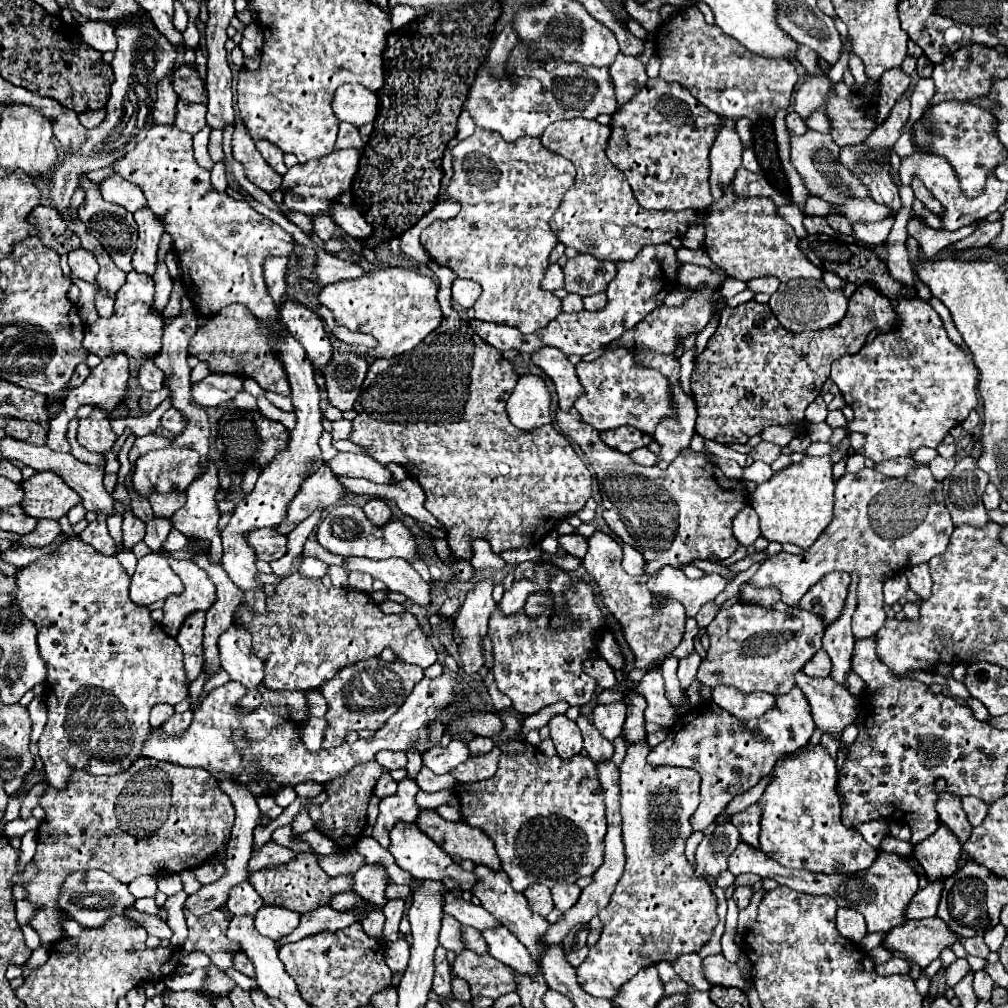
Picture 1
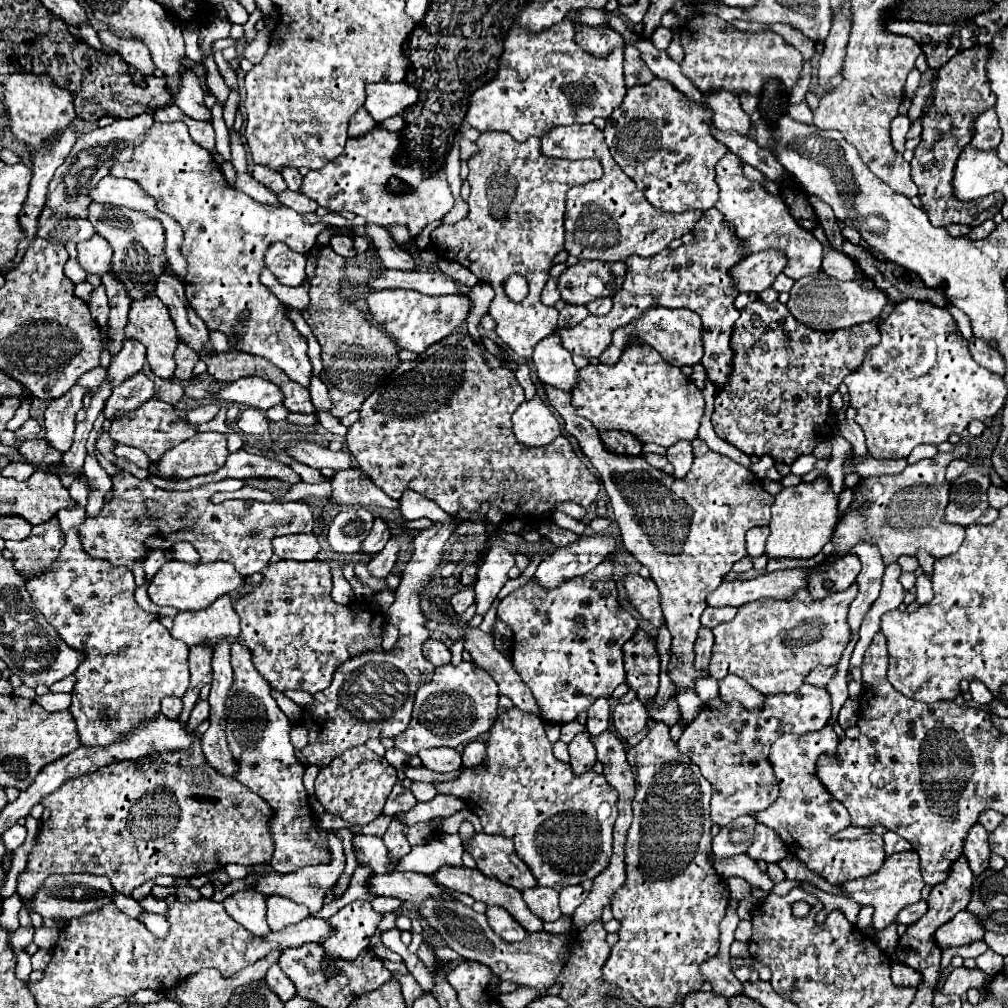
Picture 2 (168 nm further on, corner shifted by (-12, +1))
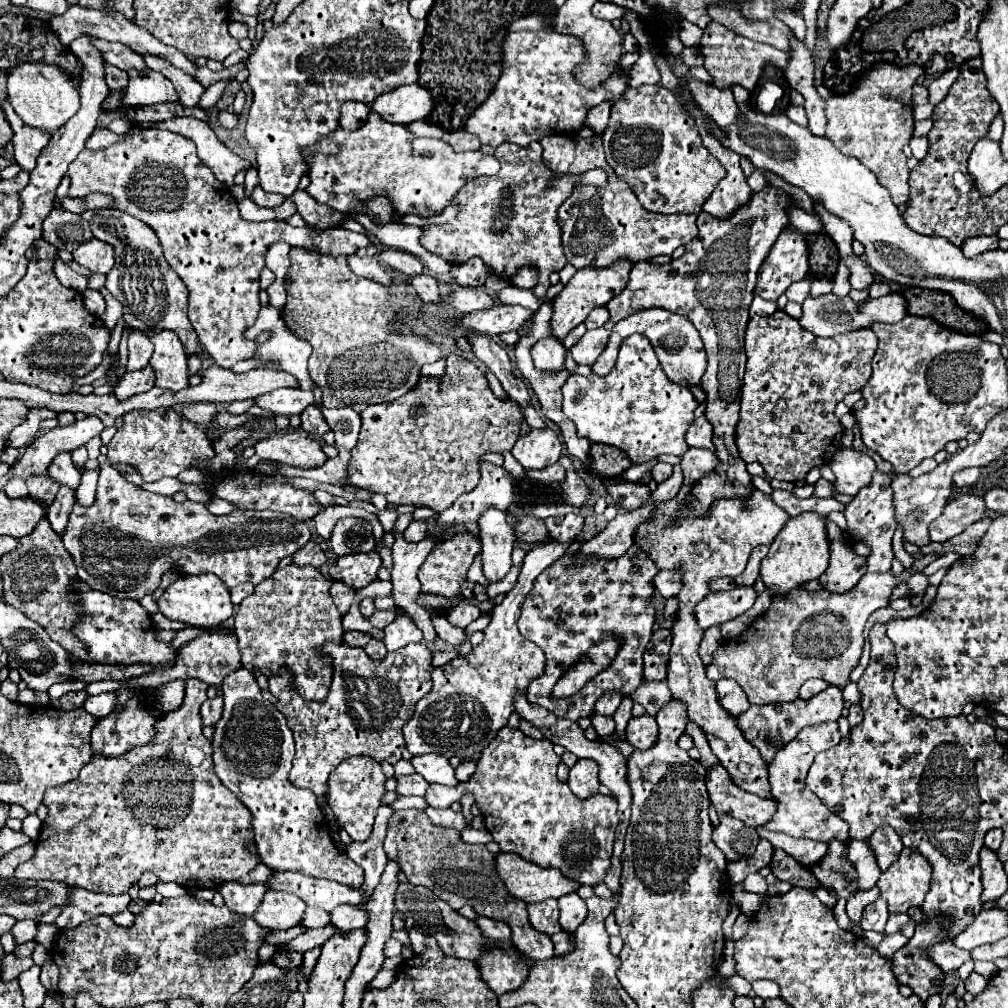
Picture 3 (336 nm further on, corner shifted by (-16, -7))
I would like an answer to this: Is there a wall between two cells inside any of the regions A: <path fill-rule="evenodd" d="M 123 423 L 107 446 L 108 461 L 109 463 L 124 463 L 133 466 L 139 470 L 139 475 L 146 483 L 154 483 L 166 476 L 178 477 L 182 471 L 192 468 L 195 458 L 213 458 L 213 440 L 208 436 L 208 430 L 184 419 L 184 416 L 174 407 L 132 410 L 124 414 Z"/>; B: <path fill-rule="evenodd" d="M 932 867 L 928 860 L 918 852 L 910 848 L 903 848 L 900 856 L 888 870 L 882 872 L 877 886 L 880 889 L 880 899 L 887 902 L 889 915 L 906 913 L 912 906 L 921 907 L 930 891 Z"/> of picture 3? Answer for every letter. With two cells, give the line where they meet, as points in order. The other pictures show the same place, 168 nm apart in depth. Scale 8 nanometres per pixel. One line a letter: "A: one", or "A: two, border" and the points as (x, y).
A: one
B: one

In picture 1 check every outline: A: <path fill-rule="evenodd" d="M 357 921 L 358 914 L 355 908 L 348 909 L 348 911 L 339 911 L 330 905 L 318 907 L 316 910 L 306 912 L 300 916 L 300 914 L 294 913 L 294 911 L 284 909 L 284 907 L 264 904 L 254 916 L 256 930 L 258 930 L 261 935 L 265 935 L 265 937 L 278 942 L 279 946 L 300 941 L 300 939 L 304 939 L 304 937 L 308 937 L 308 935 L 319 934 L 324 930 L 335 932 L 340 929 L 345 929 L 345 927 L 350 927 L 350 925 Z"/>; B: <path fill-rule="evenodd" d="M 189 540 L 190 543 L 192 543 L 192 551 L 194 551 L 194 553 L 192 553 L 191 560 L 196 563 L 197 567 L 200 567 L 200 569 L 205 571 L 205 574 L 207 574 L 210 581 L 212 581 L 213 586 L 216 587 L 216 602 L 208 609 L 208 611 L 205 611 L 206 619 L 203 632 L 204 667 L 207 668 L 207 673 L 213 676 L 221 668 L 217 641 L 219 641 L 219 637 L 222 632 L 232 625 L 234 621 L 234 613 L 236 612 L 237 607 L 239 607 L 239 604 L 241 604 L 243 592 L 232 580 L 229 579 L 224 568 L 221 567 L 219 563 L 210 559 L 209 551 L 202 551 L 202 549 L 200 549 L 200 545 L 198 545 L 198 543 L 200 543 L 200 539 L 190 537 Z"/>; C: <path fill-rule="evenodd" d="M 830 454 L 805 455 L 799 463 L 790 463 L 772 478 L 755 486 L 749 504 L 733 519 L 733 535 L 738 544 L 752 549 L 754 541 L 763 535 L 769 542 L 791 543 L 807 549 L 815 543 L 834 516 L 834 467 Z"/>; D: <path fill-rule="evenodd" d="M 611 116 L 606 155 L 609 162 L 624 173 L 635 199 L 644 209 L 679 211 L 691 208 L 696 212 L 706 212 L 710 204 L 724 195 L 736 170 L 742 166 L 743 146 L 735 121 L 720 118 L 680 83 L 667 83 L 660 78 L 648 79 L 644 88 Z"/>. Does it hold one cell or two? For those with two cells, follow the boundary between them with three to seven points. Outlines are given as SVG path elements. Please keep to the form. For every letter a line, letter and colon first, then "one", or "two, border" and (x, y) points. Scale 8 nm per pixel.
A: two, border (301, 916), (298, 925), (289, 934), (277, 941)
B: one
C: two, border (748, 504), (757, 515), (761, 534)
D: two, border (723, 120), (708, 154), (710, 170), (708, 186), (713, 201)

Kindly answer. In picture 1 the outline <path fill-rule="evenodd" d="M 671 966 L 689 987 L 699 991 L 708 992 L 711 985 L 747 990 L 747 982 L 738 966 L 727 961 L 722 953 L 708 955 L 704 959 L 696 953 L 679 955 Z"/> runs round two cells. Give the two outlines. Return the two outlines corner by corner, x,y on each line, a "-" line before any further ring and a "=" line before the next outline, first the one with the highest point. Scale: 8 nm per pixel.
696,953
679,955
671,964
672,969
679,975
688,986
699,991
708,992
711,984
706,981
701,969
701,958
=
718,953
701,959
701,969
706,981
711,985
724,987
738,987
741,991
747,990
747,982
740,973
738,966

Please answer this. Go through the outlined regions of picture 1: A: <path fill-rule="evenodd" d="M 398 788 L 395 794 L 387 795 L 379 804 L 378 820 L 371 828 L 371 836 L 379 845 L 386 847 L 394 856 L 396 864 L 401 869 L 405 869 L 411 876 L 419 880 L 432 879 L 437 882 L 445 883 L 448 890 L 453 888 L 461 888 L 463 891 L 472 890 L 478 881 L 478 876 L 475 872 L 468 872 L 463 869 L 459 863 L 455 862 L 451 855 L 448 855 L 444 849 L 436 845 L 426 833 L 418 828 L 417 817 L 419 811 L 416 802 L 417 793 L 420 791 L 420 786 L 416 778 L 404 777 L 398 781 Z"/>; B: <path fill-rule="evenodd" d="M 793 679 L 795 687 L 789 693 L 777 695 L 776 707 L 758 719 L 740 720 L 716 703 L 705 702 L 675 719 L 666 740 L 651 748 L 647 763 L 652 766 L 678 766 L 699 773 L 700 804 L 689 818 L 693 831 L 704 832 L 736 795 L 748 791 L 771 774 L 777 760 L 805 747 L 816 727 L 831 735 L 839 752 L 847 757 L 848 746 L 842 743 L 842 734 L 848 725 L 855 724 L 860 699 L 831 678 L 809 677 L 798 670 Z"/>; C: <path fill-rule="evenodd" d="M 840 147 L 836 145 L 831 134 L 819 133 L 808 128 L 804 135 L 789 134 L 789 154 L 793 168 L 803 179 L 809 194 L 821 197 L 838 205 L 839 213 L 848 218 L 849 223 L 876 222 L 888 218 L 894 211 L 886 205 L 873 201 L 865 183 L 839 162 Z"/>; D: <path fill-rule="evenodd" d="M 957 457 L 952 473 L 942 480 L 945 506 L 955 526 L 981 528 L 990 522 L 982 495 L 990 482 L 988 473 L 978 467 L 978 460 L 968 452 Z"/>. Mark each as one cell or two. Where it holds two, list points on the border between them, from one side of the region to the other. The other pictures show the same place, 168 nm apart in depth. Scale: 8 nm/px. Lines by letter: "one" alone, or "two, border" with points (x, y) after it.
A: two, border (414, 823), (399, 821), (390, 830), (387, 847)
B: two, border (795, 687), (799, 689), (807, 701), (812, 720), (816, 726)
C: one
D: one

